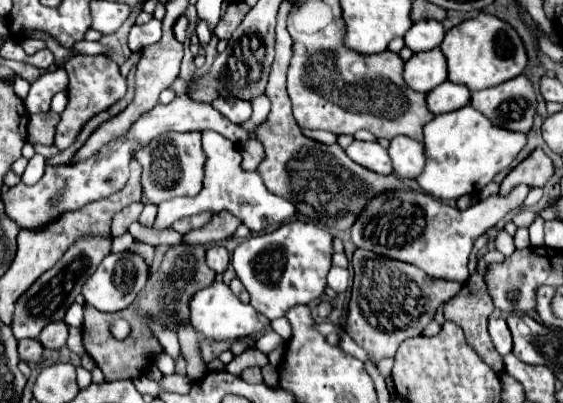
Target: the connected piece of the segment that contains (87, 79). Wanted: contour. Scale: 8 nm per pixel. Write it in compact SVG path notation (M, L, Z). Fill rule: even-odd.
M32 31L30 37L42 37L46 41L46 47L54 53L56 63L62 65L70 77L70 85L68 85L68 105L60 115L60 123L56 125L56 135L54 135L54 145L62 151L66 147L70 147L70 143L76 139L78 131L82 129L82 125L98 111L108 109L112 103L116 103L118 99L124 97L126 93L126 79L120 75L118 65L106 57L106 55L70 55L68 57L68 49L62 47L56 39L52 39L48 33L40 33L40 31Z

